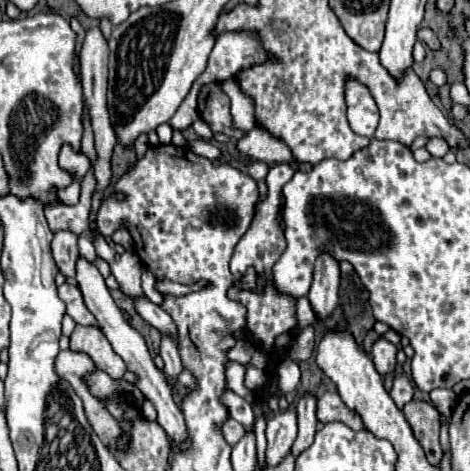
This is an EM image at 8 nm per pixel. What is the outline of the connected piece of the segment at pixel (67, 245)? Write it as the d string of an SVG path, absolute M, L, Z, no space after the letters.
M56 232L52 240L52 254L54 260L60 268L60 272L66 278L76 276L76 260L80 258L78 254L78 236L72 232Z

